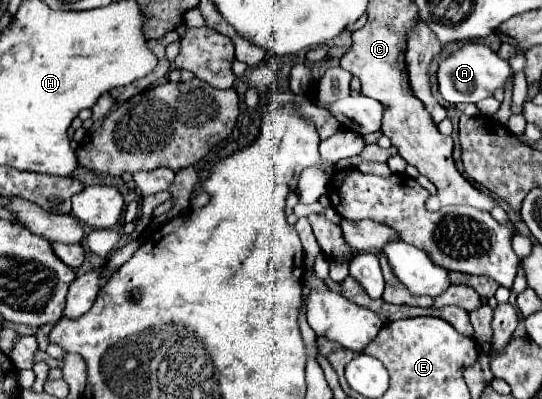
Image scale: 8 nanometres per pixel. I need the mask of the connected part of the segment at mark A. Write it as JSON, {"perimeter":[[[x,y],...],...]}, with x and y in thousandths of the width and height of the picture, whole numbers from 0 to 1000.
{"perimeter":[[[858,108],[854,123],[828,138],[814,163],[806,183],[810,203],[810,233],[825,258],[880,258],[895,243],[910,243],[917,223],[928,223],[935,198],[946,198],[943,163],[924,148],[913,128],[906,128],[899,113],[887,108]]]}

